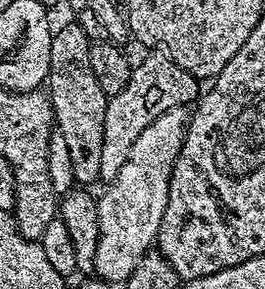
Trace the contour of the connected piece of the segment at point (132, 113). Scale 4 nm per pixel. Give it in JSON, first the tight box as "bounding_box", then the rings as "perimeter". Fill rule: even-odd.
{"bounding_box":[100,52,200,184],"perimeter":[[[158,52],[144,53],[140,62],[131,67],[129,84],[125,84],[125,92],[117,92],[117,96],[108,98],[105,108],[105,144],[101,144],[100,179],[109,184],[121,172],[125,160],[129,160],[129,152],[137,141],[137,136],[157,120],[169,108],[187,106],[200,97],[200,79],[195,78],[185,68],[181,68],[168,54]]]}

